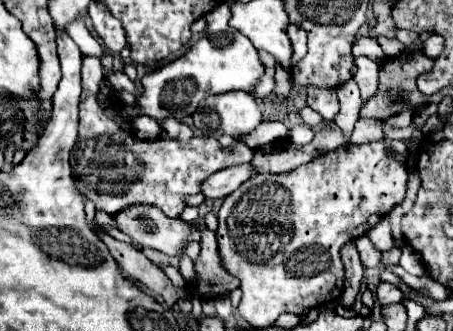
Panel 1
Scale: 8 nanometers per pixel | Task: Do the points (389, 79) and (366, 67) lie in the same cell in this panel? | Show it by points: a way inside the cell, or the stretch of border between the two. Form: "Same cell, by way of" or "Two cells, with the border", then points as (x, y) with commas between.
Two cells, with the border (362, 107), (367, 102), (369, 102), (371, 98), (374, 98), (377, 95), (379, 85), (380, 64)

